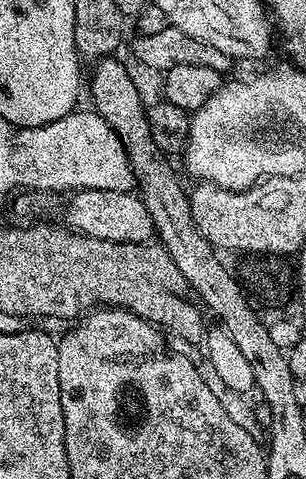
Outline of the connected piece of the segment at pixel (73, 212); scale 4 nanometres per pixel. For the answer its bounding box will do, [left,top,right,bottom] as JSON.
[61,189,155,245]

